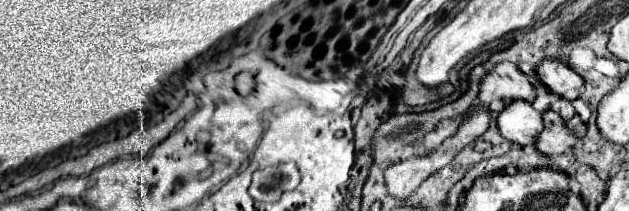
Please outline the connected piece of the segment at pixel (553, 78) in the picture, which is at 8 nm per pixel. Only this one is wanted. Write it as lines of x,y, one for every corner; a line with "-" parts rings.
544,58
538,66
538,78
550,92
558,96
568,96
584,86
582,76
560,58

